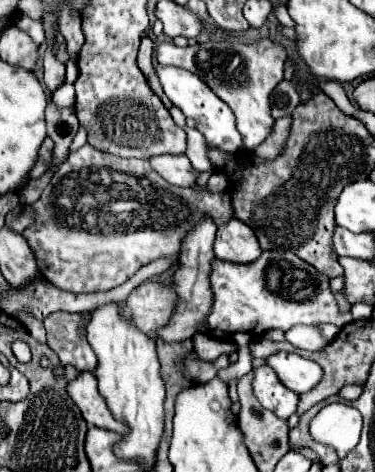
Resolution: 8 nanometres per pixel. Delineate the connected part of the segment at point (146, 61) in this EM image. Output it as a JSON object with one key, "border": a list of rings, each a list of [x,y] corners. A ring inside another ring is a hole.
{"border":[[[151,39],[141,41],[137,63],[139,63],[139,69],[145,73],[151,89],[161,97],[161,101],[165,103],[165,107],[171,107],[171,101],[169,101],[167,95],[163,93],[163,89],[161,89],[161,85],[159,85],[159,79],[157,79],[157,73],[155,73],[155,69],[153,69],[153,41],[151,41]]]}

